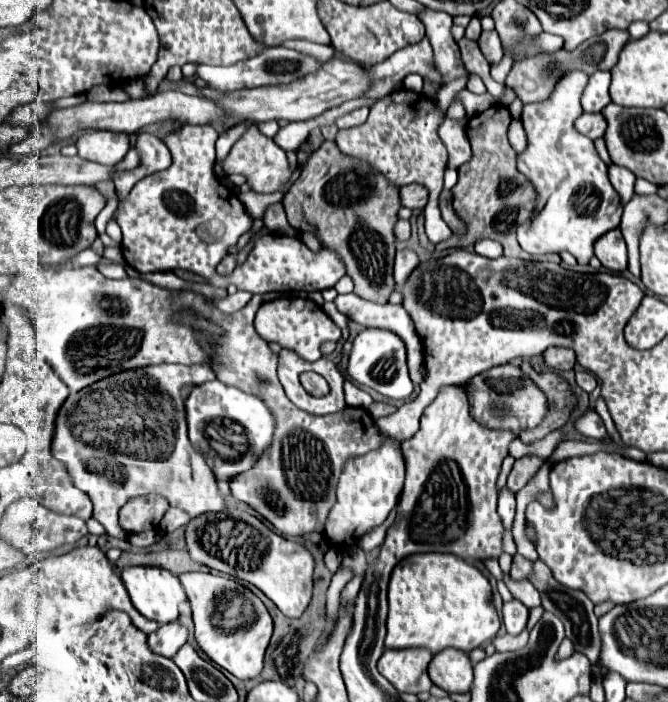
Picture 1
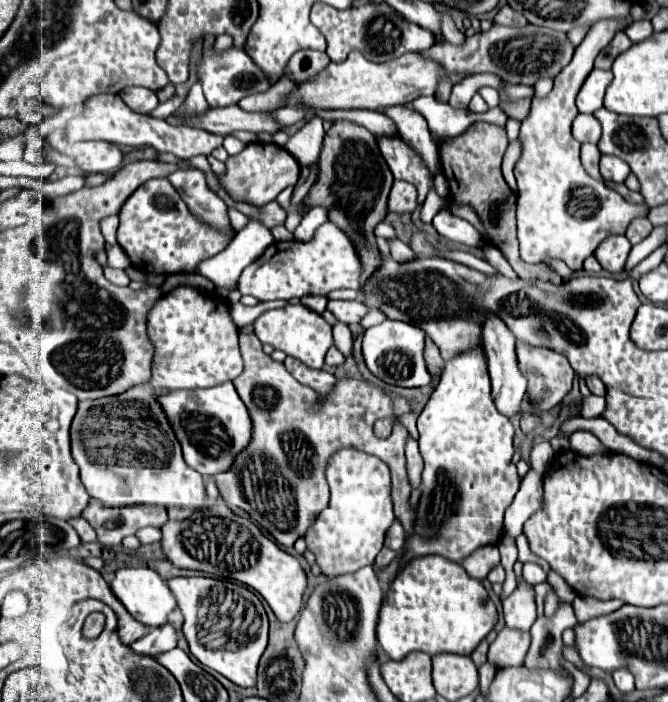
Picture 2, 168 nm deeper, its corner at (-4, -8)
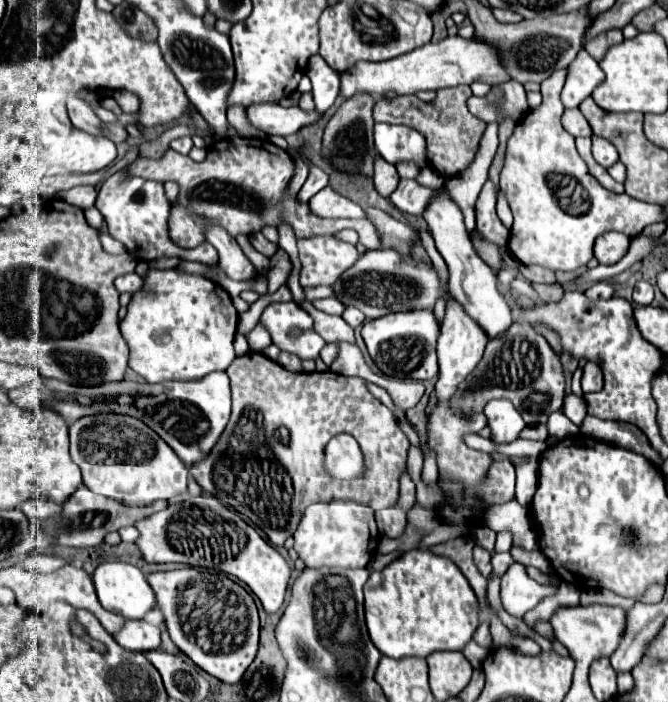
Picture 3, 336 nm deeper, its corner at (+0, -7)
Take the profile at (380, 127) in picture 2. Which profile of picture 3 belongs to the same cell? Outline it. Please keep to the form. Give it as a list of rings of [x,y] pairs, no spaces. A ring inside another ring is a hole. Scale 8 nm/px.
[[[377,123],[375,125],[375,147],[381,157],[389,163],[413,161],[419,167],[427,165],[425,159],[425,139],[415,129],[407,125]]]

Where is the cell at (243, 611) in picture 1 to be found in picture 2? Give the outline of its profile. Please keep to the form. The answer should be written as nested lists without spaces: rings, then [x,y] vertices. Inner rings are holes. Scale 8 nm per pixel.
[[[171,578],[167,580],[185,616],[183,634],[191,654],[207,668],[223,674],[237,686],[257,684],[257,664],[269,640],[269,620],[261,600],[243,584],[211,578]]]

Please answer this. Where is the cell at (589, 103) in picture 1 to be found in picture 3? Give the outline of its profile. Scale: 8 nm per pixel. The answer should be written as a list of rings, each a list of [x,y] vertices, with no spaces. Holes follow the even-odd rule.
[[[581,49],[575,61],[567,67],[567,81],[561,93],[563,105],[579,107],[579,103],[587,99],[601,81],[603,81],[603,71],[599,63],[585,49]]]

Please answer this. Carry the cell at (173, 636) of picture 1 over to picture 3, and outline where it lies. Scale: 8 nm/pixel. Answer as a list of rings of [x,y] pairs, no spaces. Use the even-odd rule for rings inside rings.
[[[125,621],[125,625],[113,635],[115,641],[127,651],[147,653],[159,647],[159,627],[149,625],[145,621]]]

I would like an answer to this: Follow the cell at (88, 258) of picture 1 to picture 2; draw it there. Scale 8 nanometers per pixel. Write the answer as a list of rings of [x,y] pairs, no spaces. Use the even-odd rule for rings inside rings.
[[[111,246],[107,250],[107,266],[109,268],[127,268],[127,266],[131,266],[131,262],[129,262],[129,258],[127,258],[127,254],[121,246]]]

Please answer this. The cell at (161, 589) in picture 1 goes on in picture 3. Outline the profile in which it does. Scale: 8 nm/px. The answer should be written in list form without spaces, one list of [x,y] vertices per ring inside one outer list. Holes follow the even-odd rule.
[[[107,561],[101,563],[95,573],[93,573],[93,585],[99,597],[99,603],[113,613],[123,615],[125,619],[141,619],[151,607],[155,607],[155,595],[153,589],[149,587],[145,575],[141,573],[141,569],[137,569],[135,565],[129,563],[121,563],[121,561]]]

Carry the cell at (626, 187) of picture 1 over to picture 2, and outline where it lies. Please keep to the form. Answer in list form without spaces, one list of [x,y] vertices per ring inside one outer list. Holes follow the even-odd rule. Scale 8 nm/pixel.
[[[601,156],[601,176],[607,182],[615,182],[615,184],[623,184],[625,178],[629,176],[629,166],[617,158],[617,156]]]

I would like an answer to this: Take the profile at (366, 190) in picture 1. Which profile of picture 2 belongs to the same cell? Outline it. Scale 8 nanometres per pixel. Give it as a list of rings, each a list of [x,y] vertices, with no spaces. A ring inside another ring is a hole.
[[[337,120],[333,128],[325,134],[323,150],[317,164],[317,178],[309,188],[301,206],[307,210],[323,206],[329,214],[329,220],[349,236],[363,266],[361,290],[359,290],[361,294],[363,294],[363,284],[369,280],[369,276],[373,276],[379,270],[383,262],[383,256],[377,248],[375,226],[383,222],[387,216],[387,200],[391,188],[393,188],[393,174],[385,164],[385,160],[381,158],[381,152],[377,150],[375,136],[359,124],[353,124],[349,120]]]

